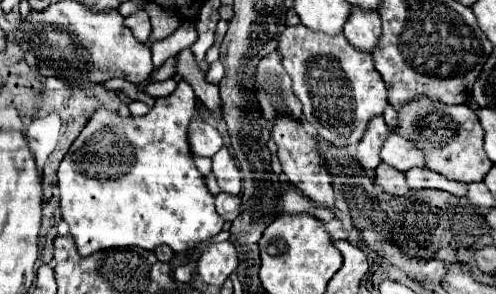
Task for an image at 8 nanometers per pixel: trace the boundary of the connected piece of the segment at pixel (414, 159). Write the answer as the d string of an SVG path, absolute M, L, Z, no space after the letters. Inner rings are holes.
M389 133L387 141L381 147L381 159L399 171L409 171L413 167L425 167L423 151L417 149L413 141L397 133Z

